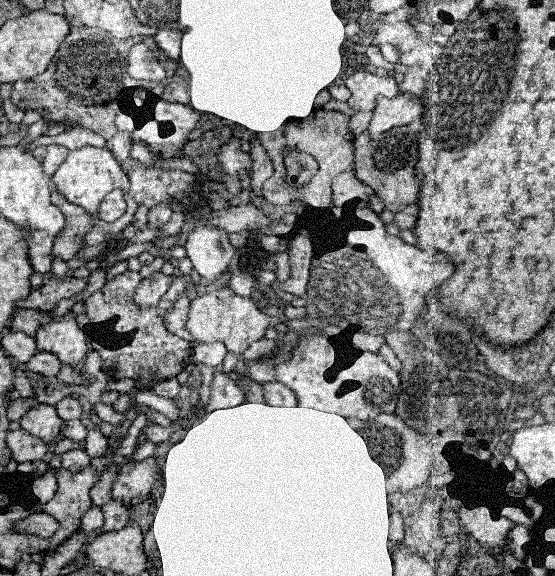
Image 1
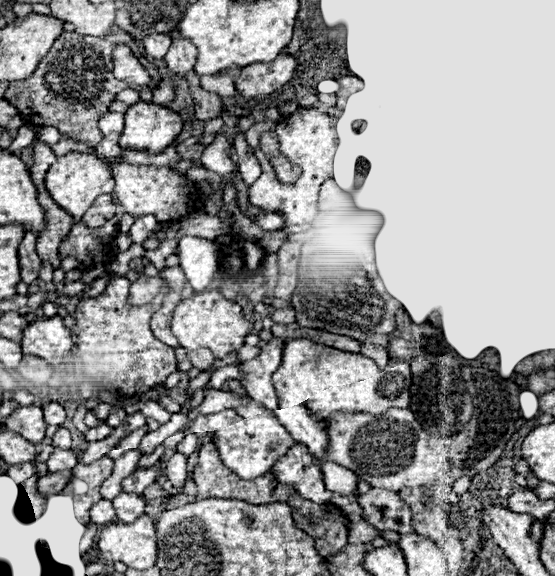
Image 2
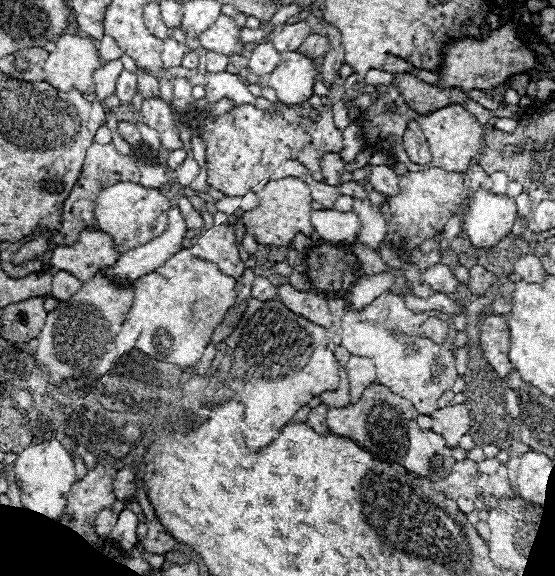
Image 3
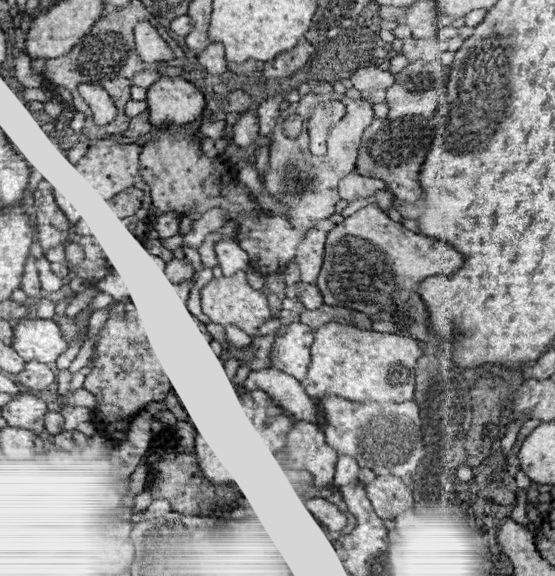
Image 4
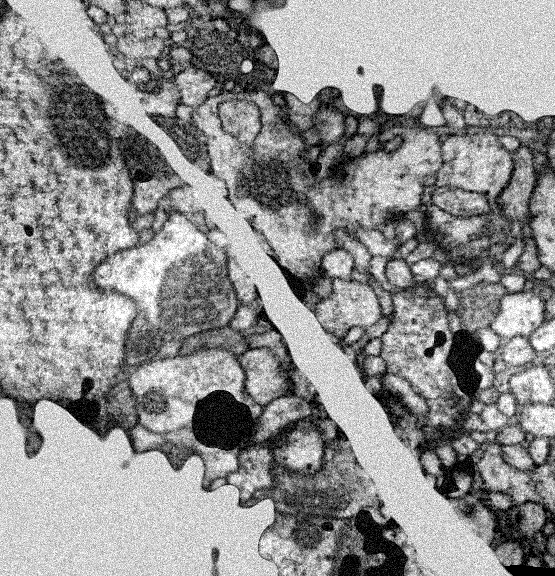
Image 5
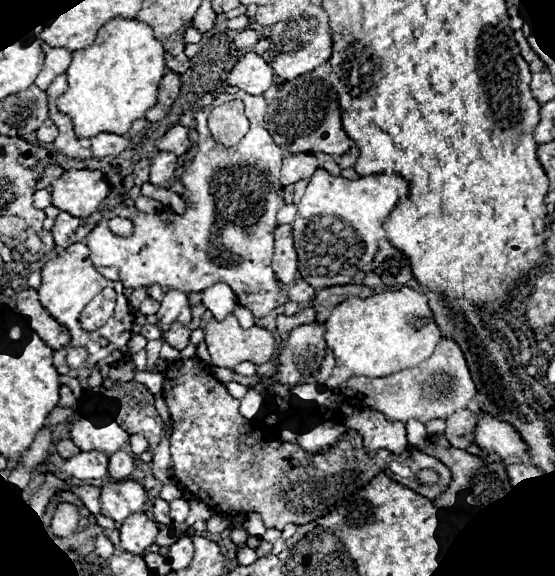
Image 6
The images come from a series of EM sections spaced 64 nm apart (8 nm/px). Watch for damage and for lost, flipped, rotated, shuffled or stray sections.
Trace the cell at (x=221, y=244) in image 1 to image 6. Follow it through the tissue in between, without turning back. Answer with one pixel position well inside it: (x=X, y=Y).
(x=220, y=300)

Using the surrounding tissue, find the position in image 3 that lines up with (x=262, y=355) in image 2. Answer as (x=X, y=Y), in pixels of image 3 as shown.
(x=232, y=255)

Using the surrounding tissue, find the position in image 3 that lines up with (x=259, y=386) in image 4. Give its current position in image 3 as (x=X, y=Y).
(x=169, y=227)

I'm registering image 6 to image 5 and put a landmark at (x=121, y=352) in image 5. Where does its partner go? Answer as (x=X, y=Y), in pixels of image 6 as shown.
(x=418, y=262)

